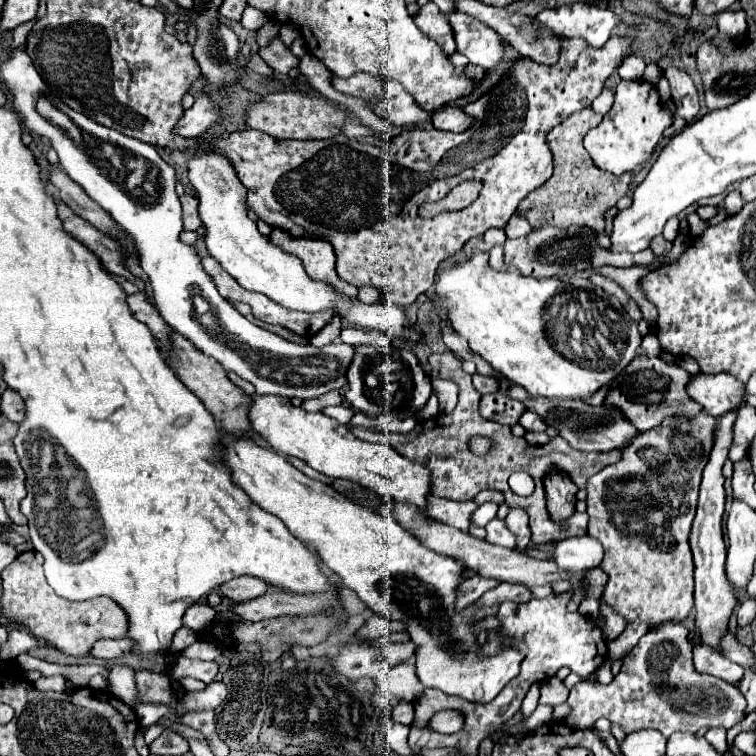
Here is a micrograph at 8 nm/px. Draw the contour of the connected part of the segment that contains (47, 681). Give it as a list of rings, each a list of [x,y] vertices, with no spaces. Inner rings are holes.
[[[63,676],[39,678],[33,686],[39,686],[39,690],[49,690],[49,692],[63,692],[65,690],[65,678]]]

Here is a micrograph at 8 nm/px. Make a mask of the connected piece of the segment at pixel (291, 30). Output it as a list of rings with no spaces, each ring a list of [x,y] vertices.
[[[285,24],[285,26],[281,26],[281,30],[279,30],[279,38],[281,38],[281,42],[283,42],[285,46],[291,46],[291,42],[297,38],[297,34],[299,34],[299,30],[297,30],[297,26],[293,26],[293,24]]]

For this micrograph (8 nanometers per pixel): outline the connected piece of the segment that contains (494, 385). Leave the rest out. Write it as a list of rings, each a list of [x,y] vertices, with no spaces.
[[[473,374],[473,384],[479,390],[479,394],[491,394],[499,390],[499,382],[491,376],[481,376],[481,374]]]

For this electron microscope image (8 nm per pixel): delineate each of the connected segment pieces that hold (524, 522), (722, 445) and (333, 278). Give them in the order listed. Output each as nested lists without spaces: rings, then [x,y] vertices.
[[[511,508],[511,512],[505,518],[509,530],[517,536],[517,546],[523,550],[527,548],[529,540],[531,540],[531,528],[529,528],[529,520],[523,508]]]
[[[729,412],[723,418],[717,418],[717,430],[715,430],[715,446],[711,450],[709,462],[703,470],[703,480],[701,480],[701,492],[699,492],[699,504],[697,504],[697,516],[693,520],[693,530],[689,534],[689,544],[695,560],[695,626],[701,636],[703,644],[713,646],[715,650],[721,650],[721,640],[723,634],[727,634],[729,618],[739,602],[735,588],[731,582],[727,582],[725,574],[725,542],[723,542],[723,532],[721,532],[721,516],[723,516],[723,506],[725,506],[725,492],[723,492],[723,462],[727,460],[729,448],[733,444],[733,422],[737,414]]]
[[[273,228],[271,238],[275,238],[273,242],[283,246],[283,250],[297,254],[311,278],[321,278],[347,296],[357,296],[355,286],[339,280],[335,272],[335,252],[329,242],[321,242],[319,238],[291,238],[291,234],[287,234],[283,228]]]

